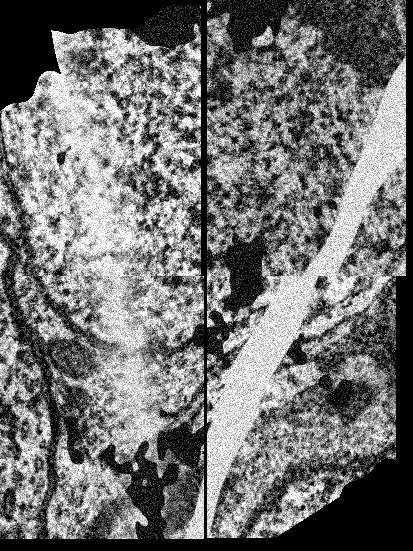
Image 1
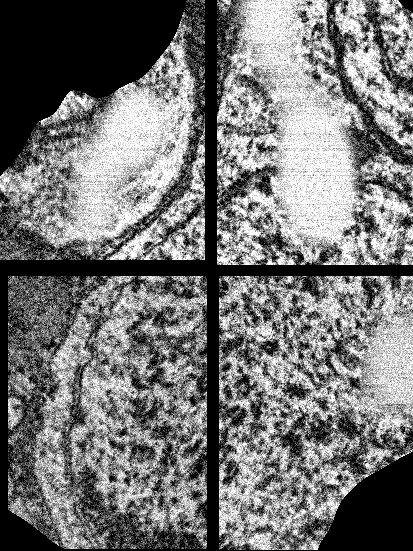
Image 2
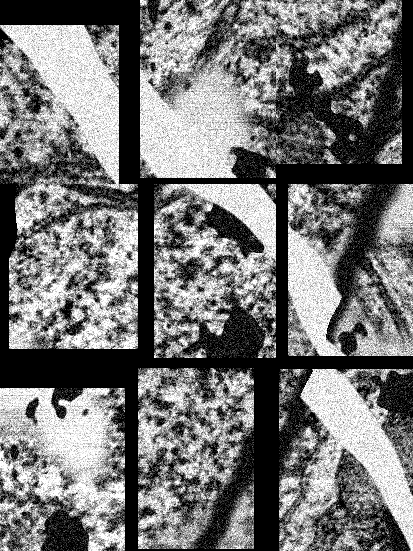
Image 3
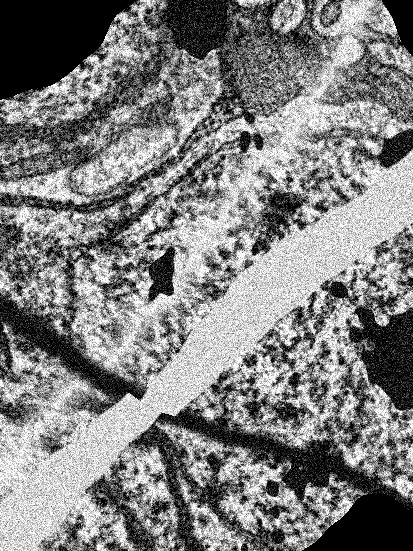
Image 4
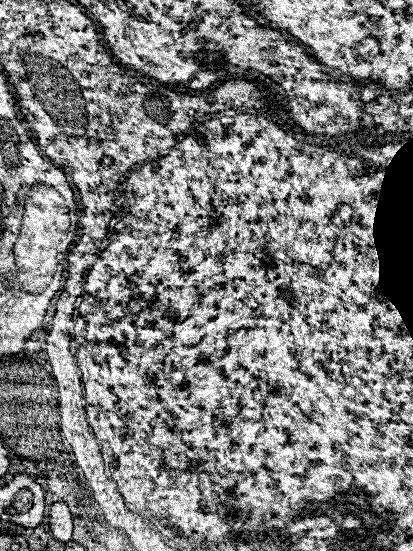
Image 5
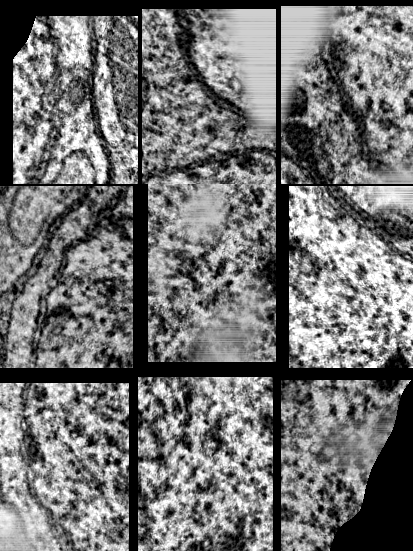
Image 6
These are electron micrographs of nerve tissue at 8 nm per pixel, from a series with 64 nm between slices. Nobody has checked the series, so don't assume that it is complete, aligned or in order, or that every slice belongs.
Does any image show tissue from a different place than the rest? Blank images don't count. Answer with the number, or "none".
none

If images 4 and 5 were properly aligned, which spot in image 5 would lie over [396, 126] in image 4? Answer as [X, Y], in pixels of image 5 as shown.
[126, 526]

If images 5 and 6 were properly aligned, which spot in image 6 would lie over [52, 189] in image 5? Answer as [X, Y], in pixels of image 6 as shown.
[92, 165]

